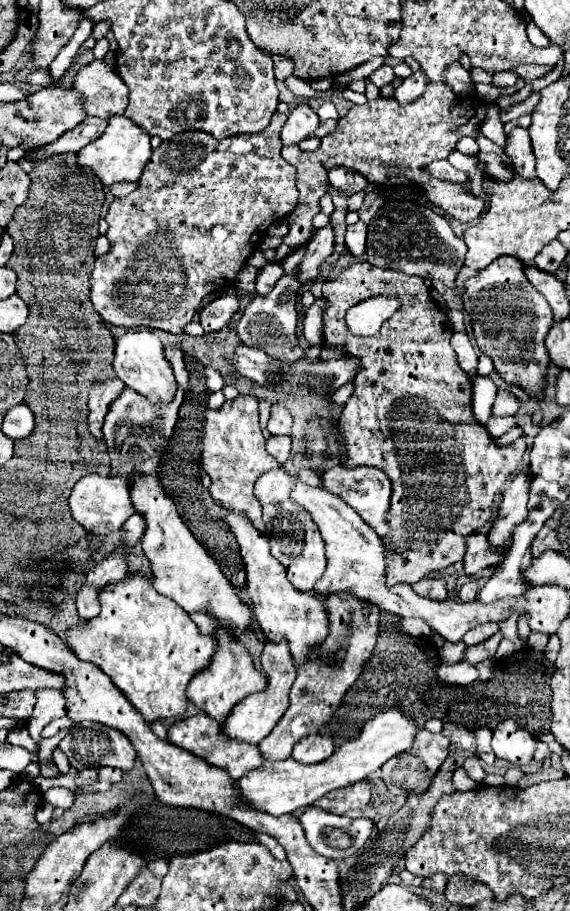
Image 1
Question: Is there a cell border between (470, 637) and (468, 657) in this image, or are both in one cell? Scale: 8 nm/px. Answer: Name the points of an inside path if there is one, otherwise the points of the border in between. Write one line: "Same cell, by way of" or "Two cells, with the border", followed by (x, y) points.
Two cells, with the border (465, 646), (472, 646), (477, 645), (478, 643), (483, 643), (484, 641), (486, 641), (486, 639), (492, 638), (492, 635), (495, 635), (499, 630)

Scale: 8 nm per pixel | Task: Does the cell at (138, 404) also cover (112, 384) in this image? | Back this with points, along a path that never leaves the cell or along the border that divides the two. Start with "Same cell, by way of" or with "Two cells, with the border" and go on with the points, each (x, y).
Two cells, with the border (103, 438), (102, 427), (104, 426), (110, 403), (126, 387)

